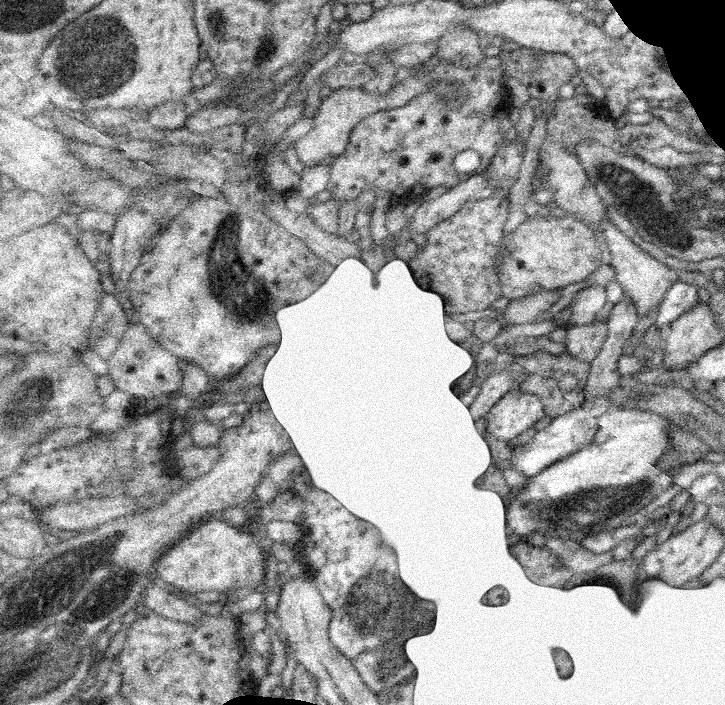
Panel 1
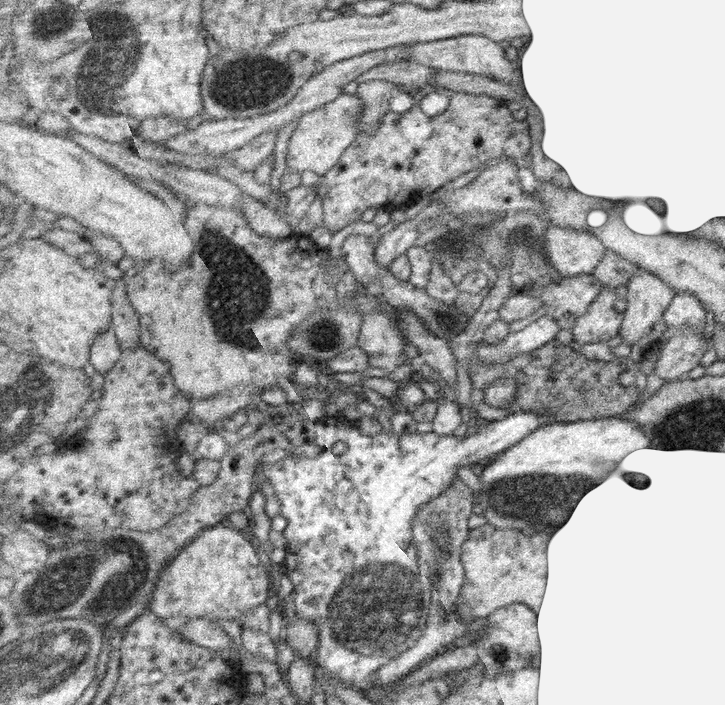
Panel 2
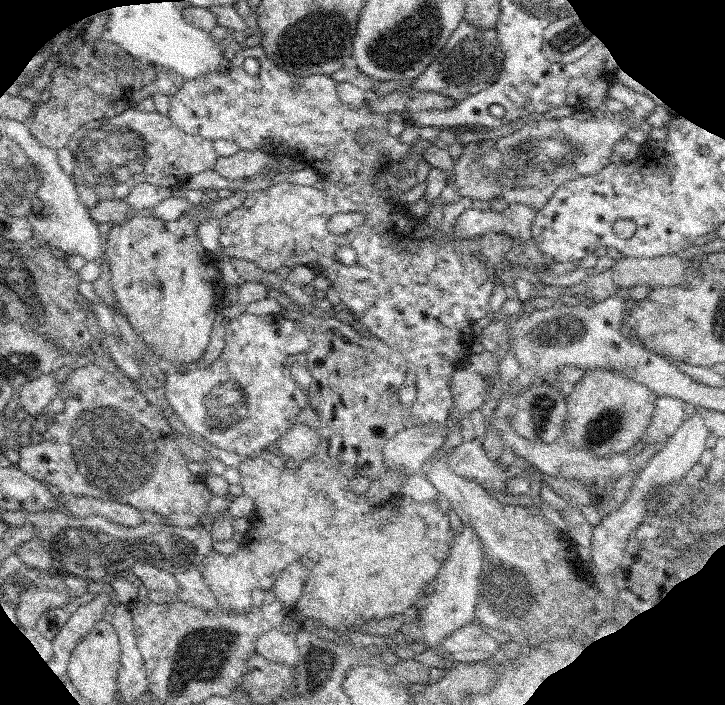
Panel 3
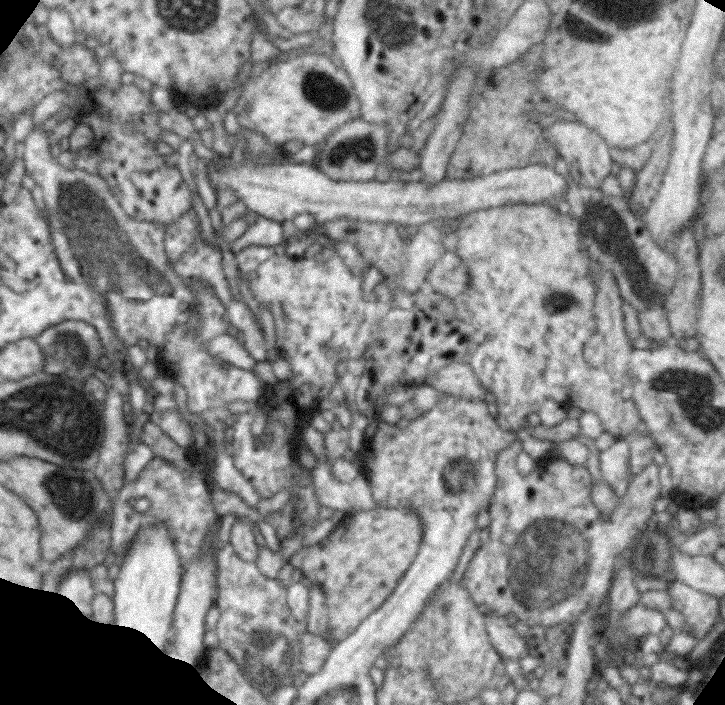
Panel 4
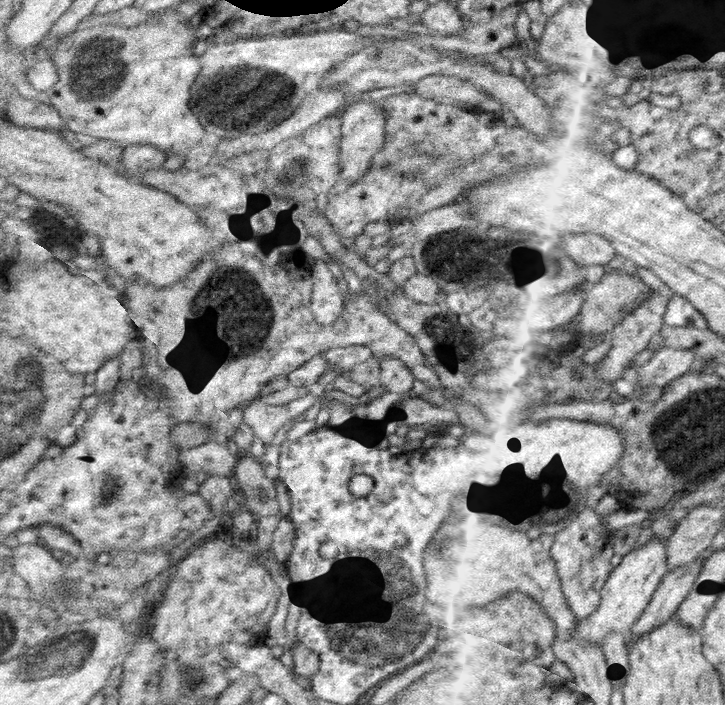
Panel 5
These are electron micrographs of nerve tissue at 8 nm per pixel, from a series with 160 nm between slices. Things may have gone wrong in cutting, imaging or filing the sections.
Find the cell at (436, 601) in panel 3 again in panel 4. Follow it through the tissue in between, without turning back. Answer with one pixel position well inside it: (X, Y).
(278, 193)

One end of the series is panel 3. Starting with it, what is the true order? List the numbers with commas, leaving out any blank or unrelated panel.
3, 4, 1, 2, 5

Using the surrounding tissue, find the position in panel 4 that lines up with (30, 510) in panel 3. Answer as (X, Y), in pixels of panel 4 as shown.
(632, 620)

